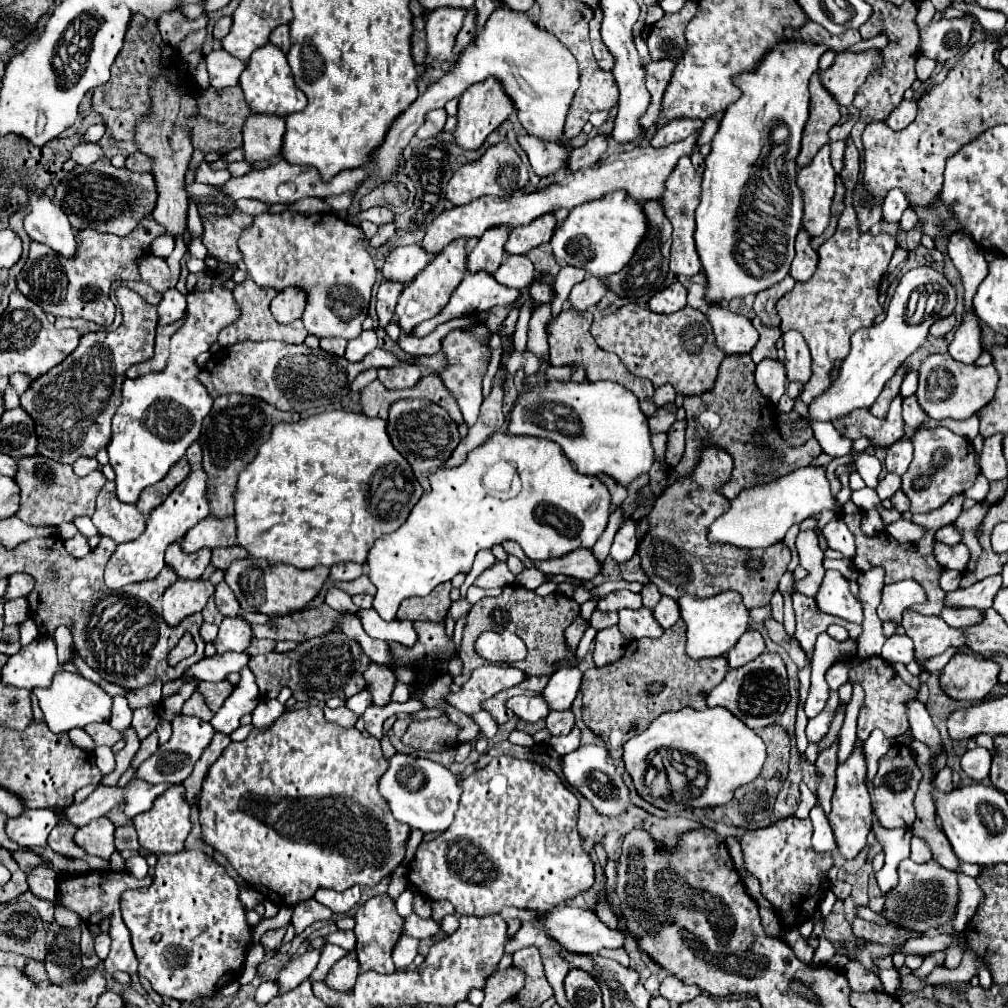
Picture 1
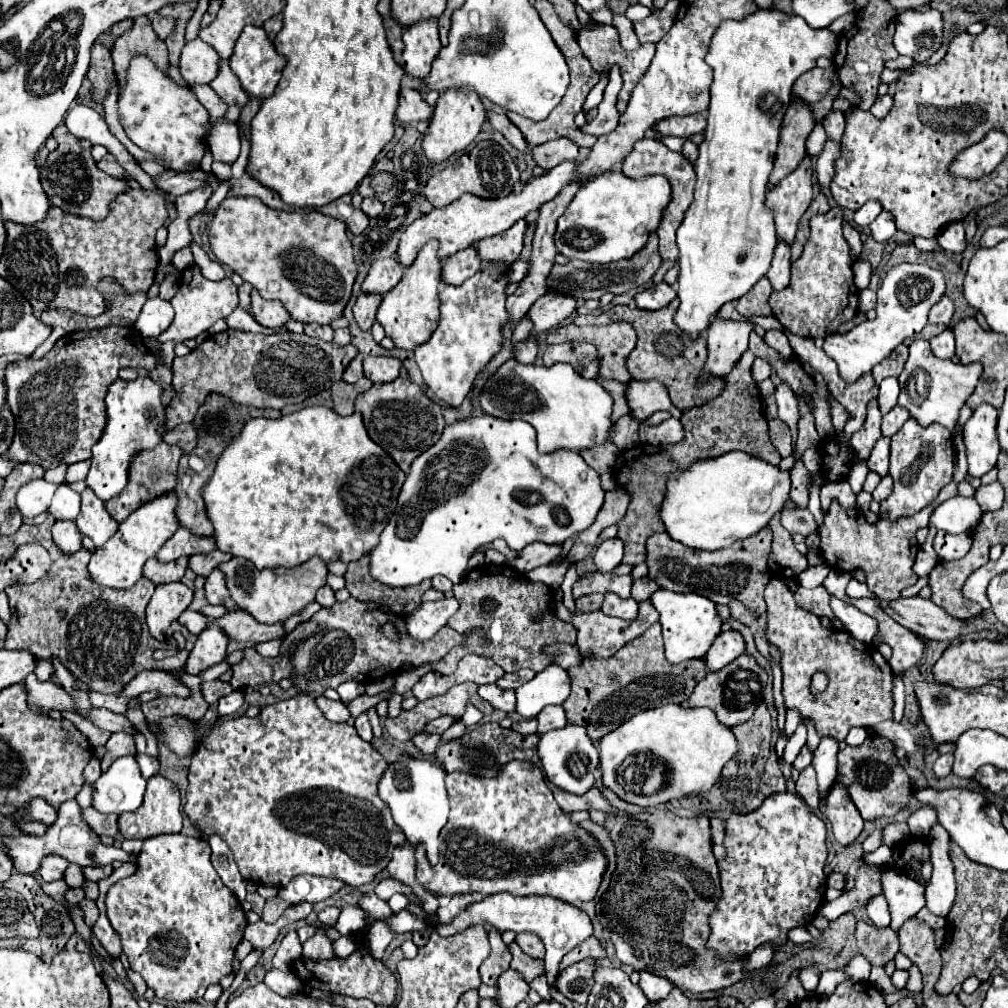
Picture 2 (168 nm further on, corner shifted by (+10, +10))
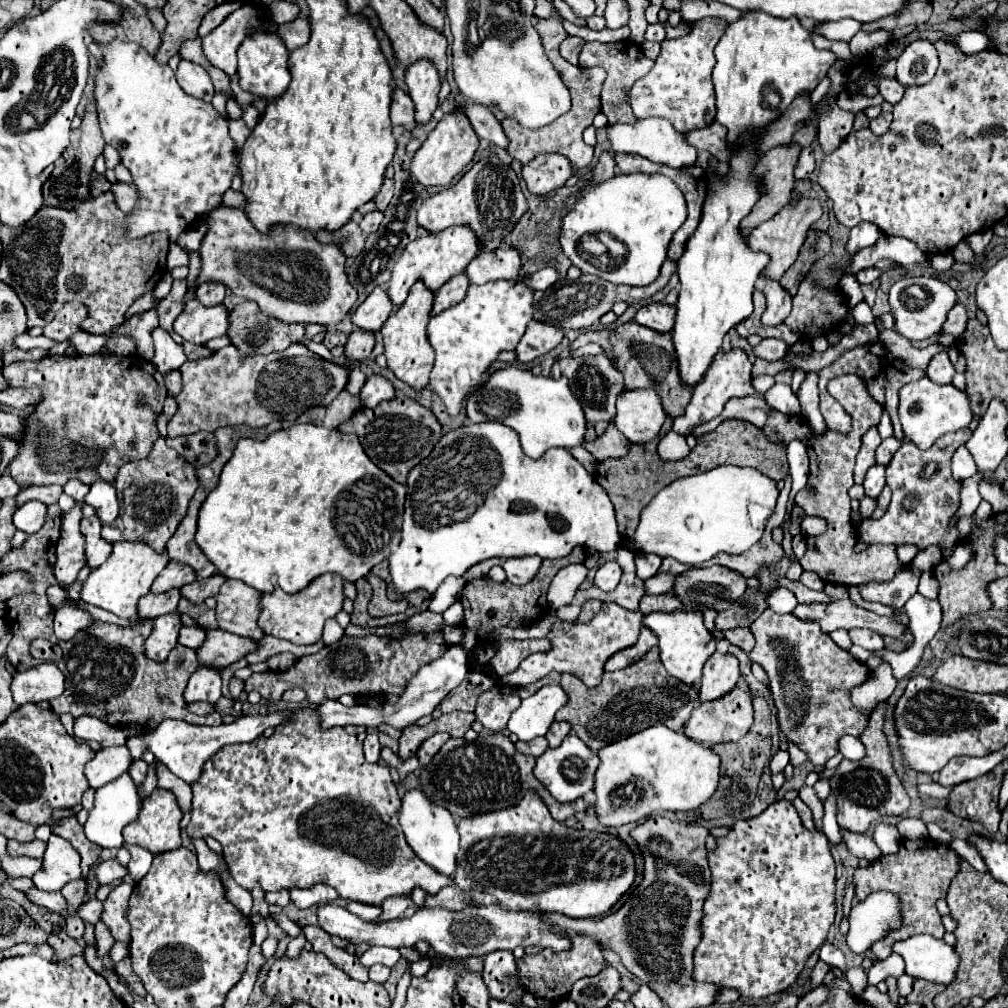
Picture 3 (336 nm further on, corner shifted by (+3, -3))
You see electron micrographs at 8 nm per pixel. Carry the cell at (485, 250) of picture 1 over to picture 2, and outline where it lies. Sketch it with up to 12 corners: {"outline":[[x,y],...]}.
{"outline":[[475,245],[445,259],[443,281],[461,285],[481,269]]}

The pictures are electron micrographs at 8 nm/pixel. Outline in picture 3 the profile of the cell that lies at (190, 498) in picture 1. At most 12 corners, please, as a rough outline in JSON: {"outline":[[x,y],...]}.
{"outline":[[116,542],[80,602],[134,618],[170,558]]}

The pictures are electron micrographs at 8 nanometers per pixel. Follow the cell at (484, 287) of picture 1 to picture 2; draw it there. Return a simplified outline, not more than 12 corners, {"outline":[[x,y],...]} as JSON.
{"outline":[[515,261],[507,271],[509,283],[527,275],[528,262]]}

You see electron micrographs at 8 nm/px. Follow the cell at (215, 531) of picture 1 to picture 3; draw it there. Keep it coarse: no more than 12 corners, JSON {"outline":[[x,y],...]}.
{"outline":[[170,562],[150,592],[162,594],[194,582],[194,570]]}

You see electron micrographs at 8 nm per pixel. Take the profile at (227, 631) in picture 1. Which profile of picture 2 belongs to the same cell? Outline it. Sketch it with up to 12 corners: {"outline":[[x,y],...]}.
{"outline":[[209,625],[187,659],[187,673],[221,663],[227,635]]}

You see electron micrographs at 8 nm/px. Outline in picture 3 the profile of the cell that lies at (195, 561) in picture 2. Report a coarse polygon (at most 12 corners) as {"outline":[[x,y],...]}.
{"outline":[[214,574],[180,588],[182,598],[202,604],[226,580]]}

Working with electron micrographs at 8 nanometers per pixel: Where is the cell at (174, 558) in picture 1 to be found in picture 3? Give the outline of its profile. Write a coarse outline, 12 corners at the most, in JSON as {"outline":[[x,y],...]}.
{"outline":[[180,590],[146,594],[138,602],[140,620],[156,620],[176,610]]}

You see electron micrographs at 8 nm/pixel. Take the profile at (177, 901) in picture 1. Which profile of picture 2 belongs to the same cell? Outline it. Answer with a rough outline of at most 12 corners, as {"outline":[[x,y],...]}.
{"outline":[[159,835],[107,893],[157,997],[203,997],[247,925],[203,839]]}

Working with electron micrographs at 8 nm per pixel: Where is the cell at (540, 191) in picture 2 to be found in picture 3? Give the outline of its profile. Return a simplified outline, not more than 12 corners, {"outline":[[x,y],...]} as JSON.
{"outline":[[450,226],[410,242],[388,282],[402,306],[418,280],[436,292],[480,252],[474,232]]}

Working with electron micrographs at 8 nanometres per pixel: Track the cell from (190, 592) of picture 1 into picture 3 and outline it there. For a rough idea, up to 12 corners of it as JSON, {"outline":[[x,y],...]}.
{"outline":[[180,614],[154,620],[146,658],[164,662],[176,646]]}

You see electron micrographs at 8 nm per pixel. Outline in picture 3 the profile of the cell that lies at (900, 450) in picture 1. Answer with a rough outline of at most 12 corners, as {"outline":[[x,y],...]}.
{"outline":[[872,466],[862,482],[864,494],[876,498],[886,486],[884,466]]}

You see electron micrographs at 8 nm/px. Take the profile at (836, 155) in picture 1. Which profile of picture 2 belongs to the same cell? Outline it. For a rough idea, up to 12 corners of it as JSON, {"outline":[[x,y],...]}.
{"outline":[[823,125],[811,131],[807,153],[817,157],[823,151],[827,133]]}

